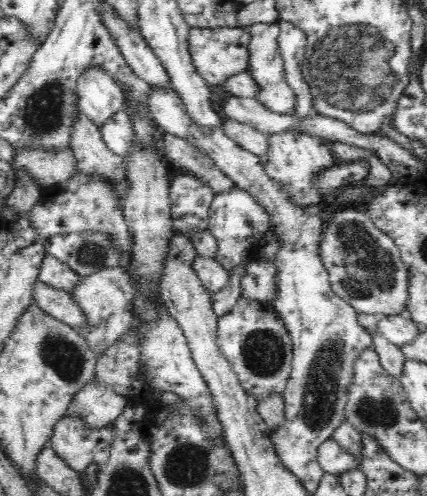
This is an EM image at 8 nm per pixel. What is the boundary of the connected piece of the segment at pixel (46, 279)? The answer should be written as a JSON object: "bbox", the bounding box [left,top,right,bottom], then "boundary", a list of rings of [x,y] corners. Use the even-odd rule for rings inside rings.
{"bbox":[38,253,81,294],"boundary":[[[46,253],[43,257],[38,281],[71,294],[79,285],[81,276],[77,275],[66,263],[55,259],[50,253]]]}

